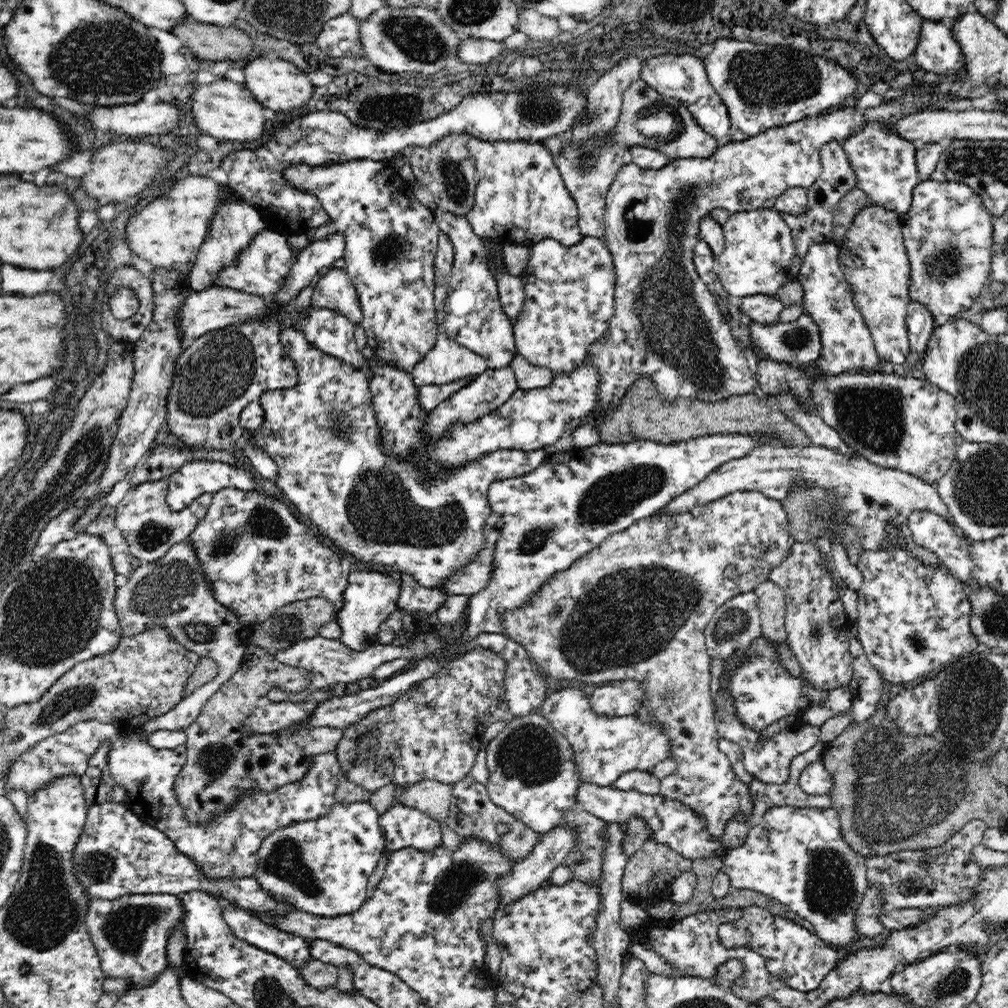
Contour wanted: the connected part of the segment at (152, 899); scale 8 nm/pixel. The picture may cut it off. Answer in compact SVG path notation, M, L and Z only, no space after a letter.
M134 894L117 900L89 902L85 918L93 945L96 947L102 971L108 978L123 978L129 988L152 986L156 975L172 968L166 957L166 944L172 928L183 926L184 906L178 895Z

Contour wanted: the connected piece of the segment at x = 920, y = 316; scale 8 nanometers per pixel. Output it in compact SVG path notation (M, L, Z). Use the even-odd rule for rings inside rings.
M910 300L906 316L908 341L912 353L921 353L927 348L928 340L936 328L934 315L922 303Z

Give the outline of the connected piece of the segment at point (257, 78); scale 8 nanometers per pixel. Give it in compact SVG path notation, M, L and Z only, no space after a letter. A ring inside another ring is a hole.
M259 56L255 59L247 59L243 66L246 82L245 86L255 96L255 99L264 107L274 110L276 113L282 110L298 109L304 106L312 96L312 82L306 77L306 70L300 70L295 64L282 59L270 59Z

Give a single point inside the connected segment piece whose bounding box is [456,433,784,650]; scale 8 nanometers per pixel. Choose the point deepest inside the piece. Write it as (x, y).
(552, 516)

